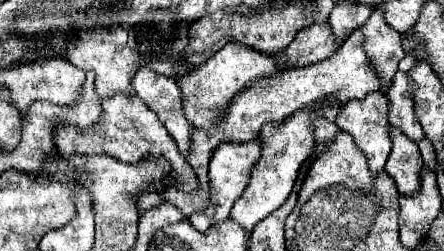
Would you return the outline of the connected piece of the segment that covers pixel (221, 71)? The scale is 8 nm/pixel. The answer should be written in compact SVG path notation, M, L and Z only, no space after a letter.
M225 44L219 52L211 56L211 60L197 66L187 78L177 80L183 92L185 116L197 128L211 128L221 120L219 116L211 116L211 112L225 110L227 104L231 104L231 100L239 92L243 92L243 88L249 88L263 78L275 78L279 76L279 72L281 70L277 68L275 60L265 52L255 52L255 48L243 48L243 44Z

